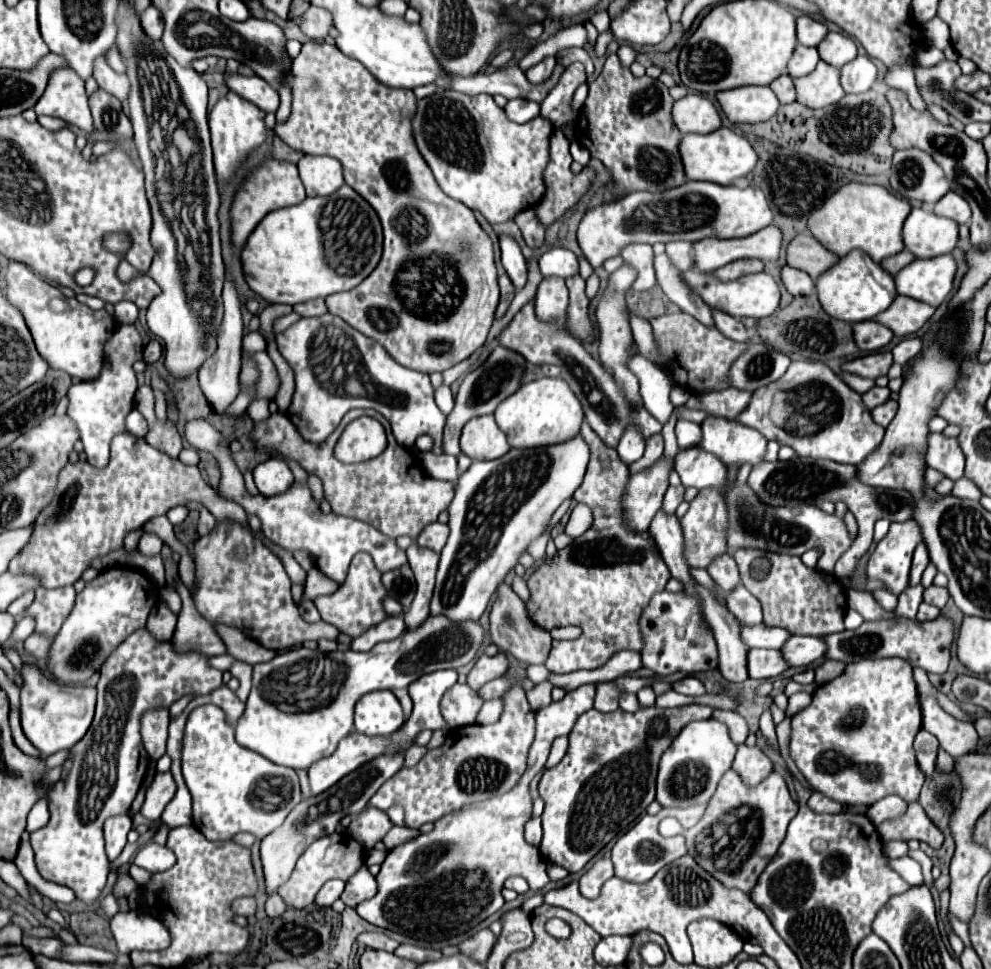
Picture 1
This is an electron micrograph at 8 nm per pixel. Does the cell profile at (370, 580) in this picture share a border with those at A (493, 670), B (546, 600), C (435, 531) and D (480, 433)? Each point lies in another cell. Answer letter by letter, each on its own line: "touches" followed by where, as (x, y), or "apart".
A: apart
B: apart
C: apart
D: apart

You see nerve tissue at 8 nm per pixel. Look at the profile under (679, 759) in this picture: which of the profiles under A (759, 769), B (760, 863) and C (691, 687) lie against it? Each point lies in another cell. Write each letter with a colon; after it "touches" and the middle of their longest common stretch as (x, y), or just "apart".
A: touches (734, 756)
B: touches (718, 782)
C: apart

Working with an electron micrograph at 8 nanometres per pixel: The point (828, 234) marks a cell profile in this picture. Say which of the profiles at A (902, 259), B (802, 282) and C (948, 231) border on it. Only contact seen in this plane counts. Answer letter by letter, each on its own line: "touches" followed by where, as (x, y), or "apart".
A: touches (891, 255)
B: apart
C: touches (903, 225)

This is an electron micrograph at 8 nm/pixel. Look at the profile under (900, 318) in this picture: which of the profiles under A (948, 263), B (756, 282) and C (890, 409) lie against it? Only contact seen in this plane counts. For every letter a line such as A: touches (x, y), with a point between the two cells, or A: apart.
A: touches (917, 300)
B: apart
C: apart

